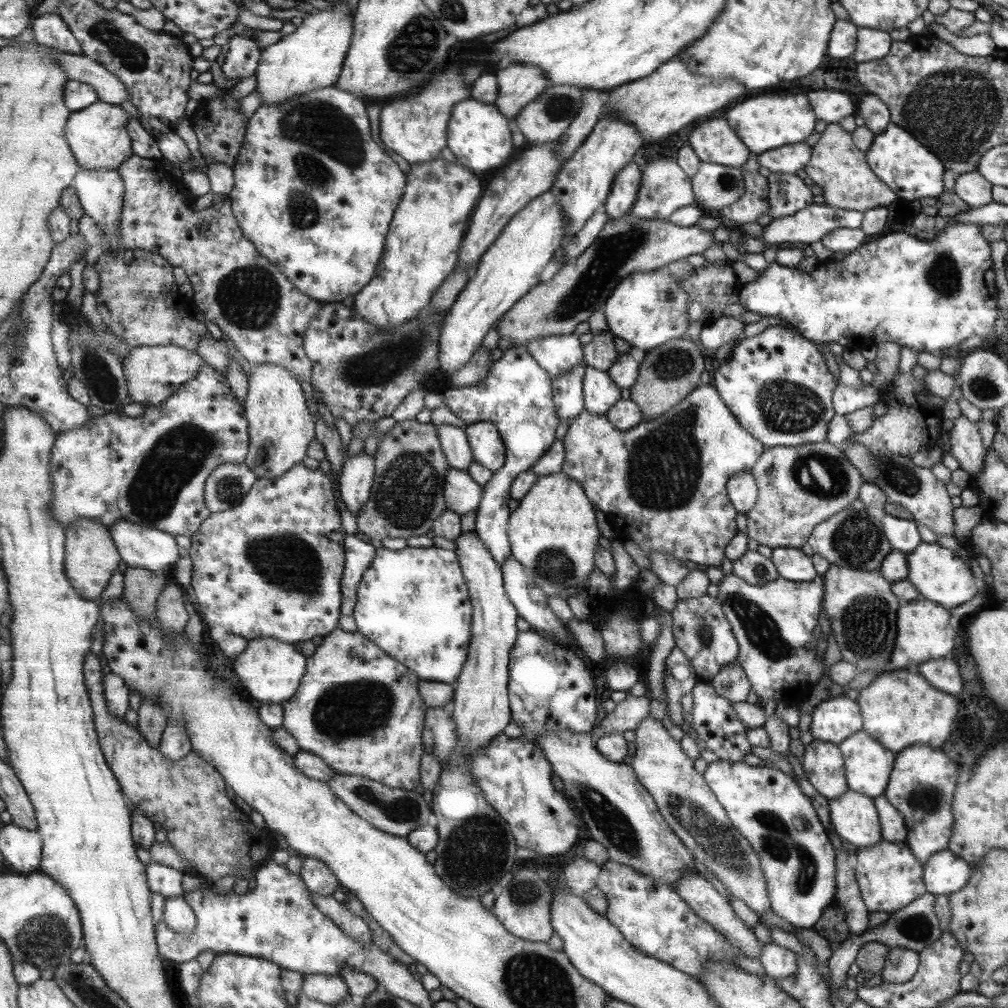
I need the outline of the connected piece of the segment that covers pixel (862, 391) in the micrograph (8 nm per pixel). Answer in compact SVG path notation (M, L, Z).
M838 384L836 392L833 393L833 406L836 408L837 416L845 415L853 410L875 405L880 399L877 388L870 384L862 384L861 388L849 388Z

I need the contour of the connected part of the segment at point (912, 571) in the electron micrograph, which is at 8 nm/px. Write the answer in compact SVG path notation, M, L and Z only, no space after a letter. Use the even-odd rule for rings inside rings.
M920 542L911 553L907 553L905 556L906 580L925 600L944 606L945 609L955 609L956 606L963 605L977 596L977 588L975 588L973 576L969 572L969 566L965 565L952 551L946 550L936 543Z

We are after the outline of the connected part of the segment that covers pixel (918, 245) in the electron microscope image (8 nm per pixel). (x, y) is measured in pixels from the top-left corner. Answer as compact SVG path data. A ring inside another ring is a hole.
M957 222L941 229L931 241L907 231L874 238L846 253L841 260L827 260L827 264L818 264L810 272L772 261L759 271L757 279L742 284L739 294L745 310L759 317L784 320L809 342L832 341L843 349L895 342L901 348L933 354L945 348L951 350L972 336L985 340L996 326L997 298L1001 298L1001 286L997 286L997 262L993 262L989 238L981 234L981 224Z

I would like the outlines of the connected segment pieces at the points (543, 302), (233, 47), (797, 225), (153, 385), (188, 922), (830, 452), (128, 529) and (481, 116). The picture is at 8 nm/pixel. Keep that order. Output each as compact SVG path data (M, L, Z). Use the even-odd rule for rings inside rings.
M631 213L619 218L608 218L595 242L589 244L577 258L561 265L551 279L533 286L504 314L496 323L497 335L499 338L508 337L513 346L526 346L533 338L548 337L553 334L571 334L577 324L586 322L593 312L601 310L612 289L622 278L636 272L651 272L651 270L665 268L669 262L701 254L713 244L715 244L713 232L702 230L696 225L680 227L659 218L637 218Z
M234 35L229 37L228 44L228 52L220 66L223 80L237 82L242 78L255 75L260 49L253 40Z
M811 203L809 206L795 212L795 214L773 219L762 227L761 239L766 246L780 247L781 245L793 245L796 242L811 244L821 240L835 228L856 229L860 228L863 213L854 210L833 208L825 204Z
M136 346L125 357L125 376L129 382L129 398L141 406L160 405L176 392L185 381L192 380L199 372L203 359L195 351L178 346Z
M183 895L164 899L162 920L167 927L185 937L189 937L197 925L195 914L185 902Z
M826 440L816 444L799 446L766 447L750 470L760 490L760 496L753 508L745 515L747 518L747 534L750 540L770 549L801 549L808 542L812 531L824 520L847 509L859 497L860 486L864 484L859 471L845 458L841 447Z
M118 520L110 528L113 541L128 567L151 570L164 581L170 576L179 550L169 534L142 528L128 520Z
M464 99L452 107L452 117L448 121L448 147L457 160L465 160L461 164L471 166L473 170L501 168L513 150L509 122L493 104Z

